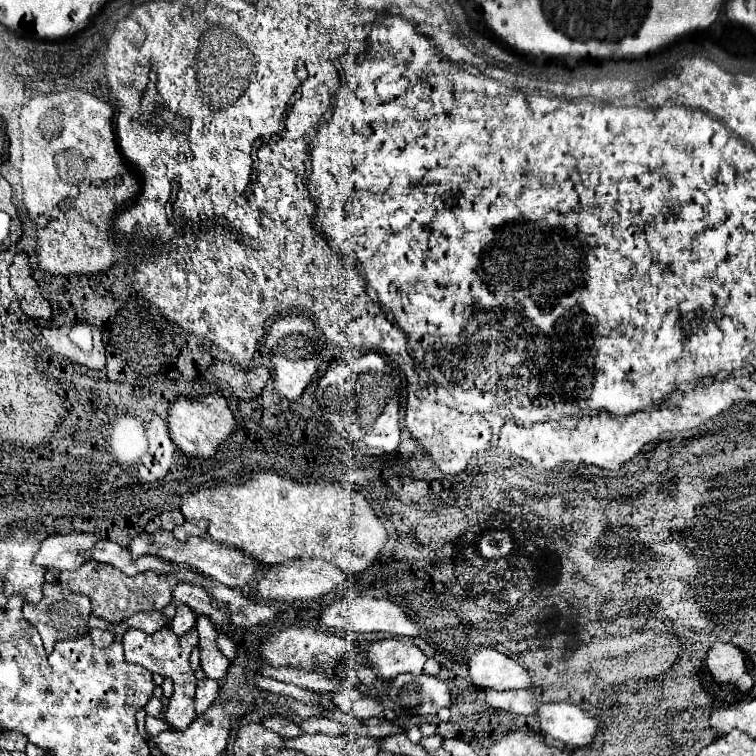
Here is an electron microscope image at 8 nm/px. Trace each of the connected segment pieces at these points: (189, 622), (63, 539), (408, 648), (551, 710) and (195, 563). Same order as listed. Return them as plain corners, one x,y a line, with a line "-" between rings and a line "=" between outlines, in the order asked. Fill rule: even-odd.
179,604
177,606
177,614
171,620
171,628
173,628
173,632
177,636
183,636
185,632
189,632
195,626
195,620
197,620
197,614
193,614
193,610
189,606
=
51,534
41,542
39,552
35,554
33,562
43,566
45,570
77,570
85,562
79,554
75,554
81,546
89,550
89,546
97,540
93,534
=
379,640
367,650
369,662
379,670
383,680
393,680
399,674
421,674
427,656
411,640
=
541,702
537,718
545,734
571,746
587,746
599,732
597,720
569,702
=
157,530
155,534
147,534
147,532
141,532
137,534
131,542
129,542
129,552
133,558
139,558
139,556
145,556
145,554
151,554
151,556
157,556
157,558
163,558
167,562
173,562
173,564
187,564
191,568
195,568
197,572
229,586
229,588
241,588
245,594
249,592
249,578
253,578
253,574
257,574
257,566
263,566
261,562
255,562
251,554
245,554
245,552
239,552
235,548
229,548
229,546
223,546
223,544
217,544
213,540
205,540
205,538
189,538
185,542
179,542
171,532
167,530

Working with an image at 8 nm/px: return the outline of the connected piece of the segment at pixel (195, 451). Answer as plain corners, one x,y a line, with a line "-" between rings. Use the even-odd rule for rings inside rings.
209,394
197,400
179,398
169,410
169,434
171,440
187,454
197,458
211,458
217,454
219,446
233,434
235,418
227,400
219,394

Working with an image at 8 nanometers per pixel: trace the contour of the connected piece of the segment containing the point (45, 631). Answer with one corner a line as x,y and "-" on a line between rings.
45,584
43,586
43,598
37,606
23,606
25,620
35,626
43,638
43,646
47,652
53,650
53,644
57,640
69,640
69,638
81,638
89,634
89,614
91,614
91,602
87,596
63,590
59,584

